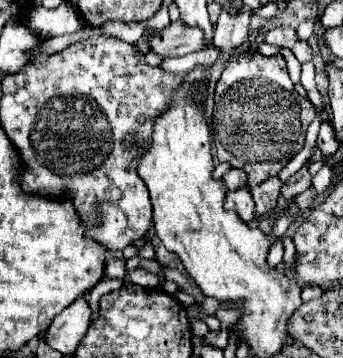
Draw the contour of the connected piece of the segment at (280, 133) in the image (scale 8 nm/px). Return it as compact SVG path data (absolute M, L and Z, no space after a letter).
M236 54L226 64L214 96L214 112L212 112L212 136L216 144L216 156L220 162L230 162L232 168L240 168L248 174L248 186L258 186L270 176L276 176L282 166L288 164L290 154L296 156L304 148L306 128L314 118L314 106L310 100L304 100L296 90L286 70L286 60L282 54L276 56L244 56Z

